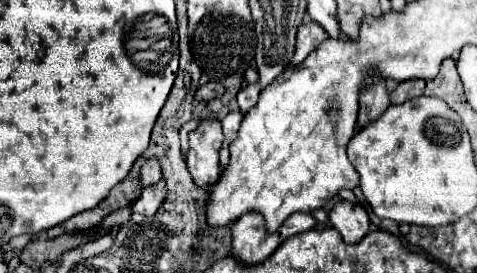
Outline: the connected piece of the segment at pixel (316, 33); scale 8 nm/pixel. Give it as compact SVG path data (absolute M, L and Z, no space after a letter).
M306 21L298 27L298 39L296 39L296 53L292 59L292 65L302 63L310 51L314 51L320 41L328 39L328 33L324 33L324 29L320 29L320 25L316 25L314 21Z

